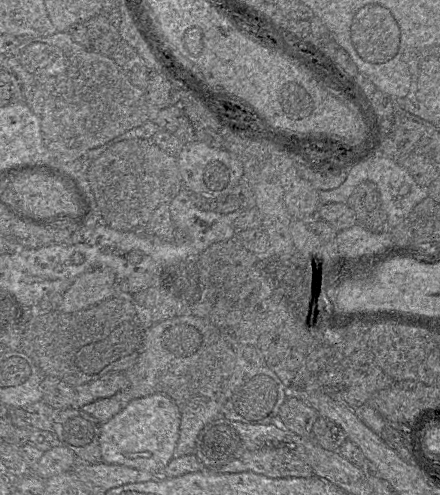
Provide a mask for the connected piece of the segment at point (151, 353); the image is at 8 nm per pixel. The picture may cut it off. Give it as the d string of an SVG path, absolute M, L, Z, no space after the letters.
M188 313L154 323L146 330L143 349L125 375L131 384L132 398L160 393L171 398L179 408L181 422L174 457L195 454L199 433L215 420L228 419L249 424L277 422L279 409L288 397L285 378L267 365L254 365L245 359L245 344L221 332L208 320Z

